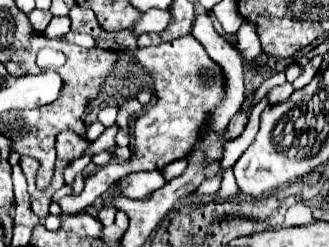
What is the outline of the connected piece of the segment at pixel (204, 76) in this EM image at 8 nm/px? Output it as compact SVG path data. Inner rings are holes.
M185 35L185 37L179 37L175 41L169 41L169 43L163 43L157 47L145 47L145 49L125 47L125 45L117 43L115 39L99 39L97 47L121 51L123 55L127 55L129 59L139 63L141 69L147 75L151 75L151 79L155 83L155 97L157 99L153 101L153 105L147 105L145 113L135 121L135 127L133 127L135 151L131 155L131 161L109 163L109 165L99 167L97 173L89 175L81 195L77 195L77 197L65 195L59 201L61 211L65 215L87 209L97 197L101 197L113 185L113 181L125 177L127 173L159 171L165 165L169 165L181 157L187 157L191 153L193 145L197 143L201 129L207 125L209 115L215 111L215 107L219 105L219 101L223 97L221 69L219 69L219 65L215 65L215 61L209 59L203 45L193 35Z

